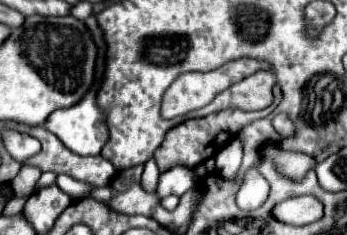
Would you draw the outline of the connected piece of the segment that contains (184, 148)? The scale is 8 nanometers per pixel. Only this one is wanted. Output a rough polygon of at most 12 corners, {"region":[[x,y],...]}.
{"region":[[223,110],[185,120],[155,150],[159,170],[197,166],[215,156],[243,126],[269,116]]}

